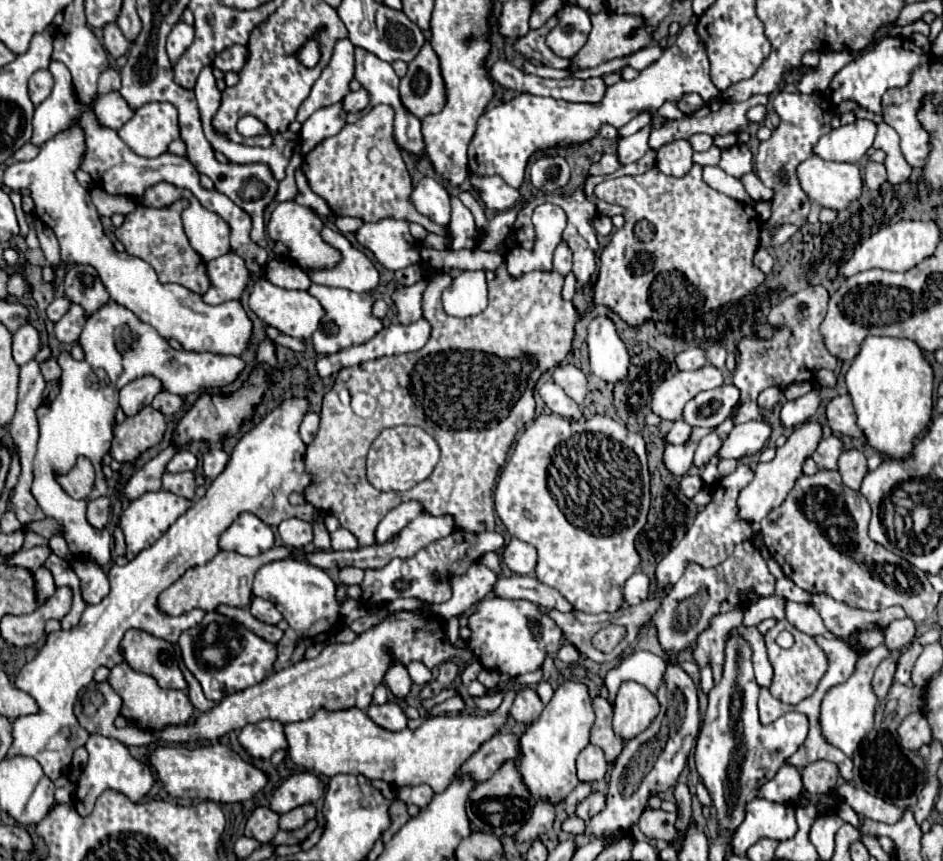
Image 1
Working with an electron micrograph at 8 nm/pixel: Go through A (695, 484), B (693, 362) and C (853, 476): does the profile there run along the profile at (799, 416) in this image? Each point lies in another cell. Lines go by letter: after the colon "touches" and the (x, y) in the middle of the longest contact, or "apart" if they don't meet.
A: apart
B: apart
C: apart

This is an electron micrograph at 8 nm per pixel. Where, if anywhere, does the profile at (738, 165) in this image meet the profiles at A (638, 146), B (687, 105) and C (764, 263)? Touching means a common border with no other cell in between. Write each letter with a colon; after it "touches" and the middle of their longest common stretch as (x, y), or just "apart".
A: apart
B: apart
C: apart

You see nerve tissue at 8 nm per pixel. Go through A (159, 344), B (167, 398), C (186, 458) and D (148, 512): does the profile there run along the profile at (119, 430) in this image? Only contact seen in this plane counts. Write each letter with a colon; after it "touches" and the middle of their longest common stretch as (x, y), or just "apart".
A: touches (112, 436)
B: touches (158, 410)
C: apart
D: apart

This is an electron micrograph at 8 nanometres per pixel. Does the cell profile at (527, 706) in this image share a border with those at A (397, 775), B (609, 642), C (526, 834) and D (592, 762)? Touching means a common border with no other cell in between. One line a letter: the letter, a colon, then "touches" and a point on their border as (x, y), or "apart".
A: touches (512, 702)
B: apart
C: apart
D: apart

